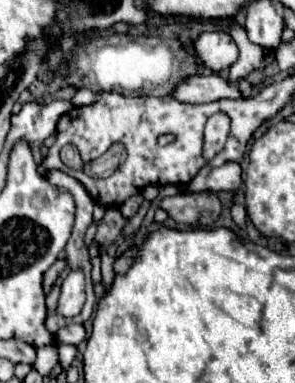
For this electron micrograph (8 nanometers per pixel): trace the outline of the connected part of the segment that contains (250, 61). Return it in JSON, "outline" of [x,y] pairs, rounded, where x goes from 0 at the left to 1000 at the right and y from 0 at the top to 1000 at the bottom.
{"outline":[[[783,63],[769,73],[769,84],[803,110],[803,125],[810,125],[810,157],[776,178],[776,198],[769,198],[776,214],[831,204],[851,183],[878,183],[878,178],[905,172],[925,157],[925,136],[905,131],[905,125],[892,125],[892,120],[858,115],[837,99],[837,84],[831,84],[824,68]]]}

